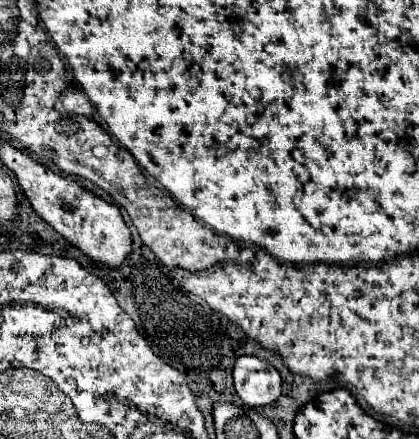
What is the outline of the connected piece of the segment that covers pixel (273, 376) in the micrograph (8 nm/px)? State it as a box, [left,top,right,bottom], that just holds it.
[233,355,281,407]

